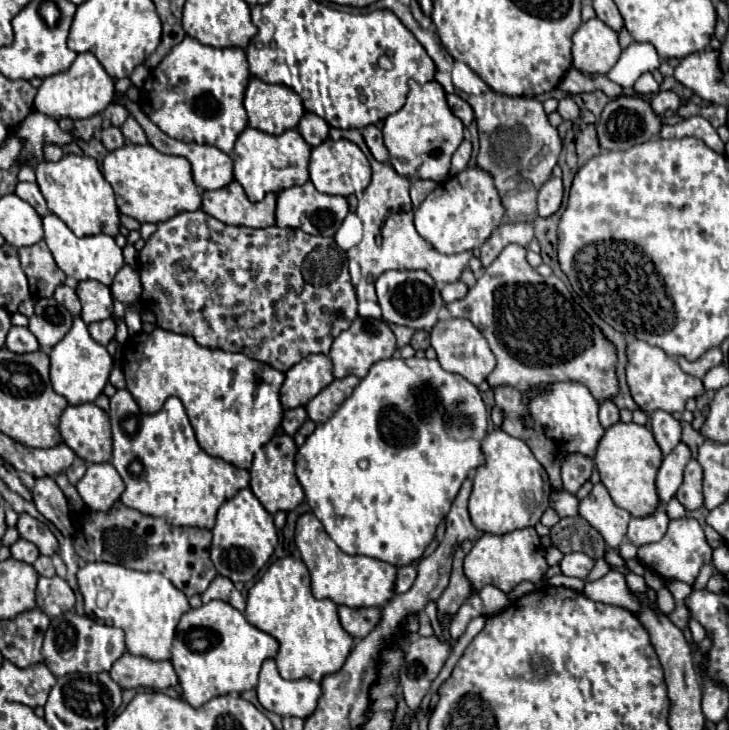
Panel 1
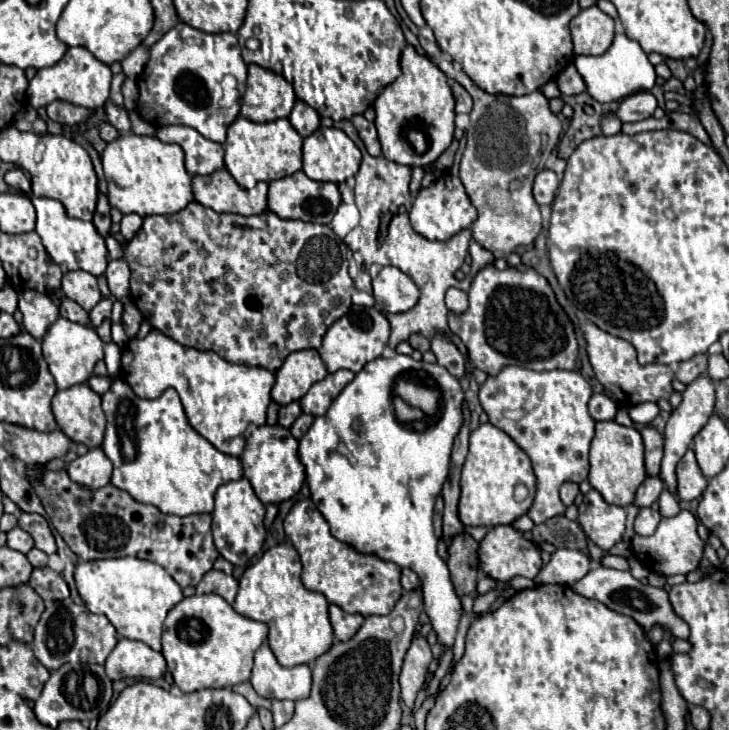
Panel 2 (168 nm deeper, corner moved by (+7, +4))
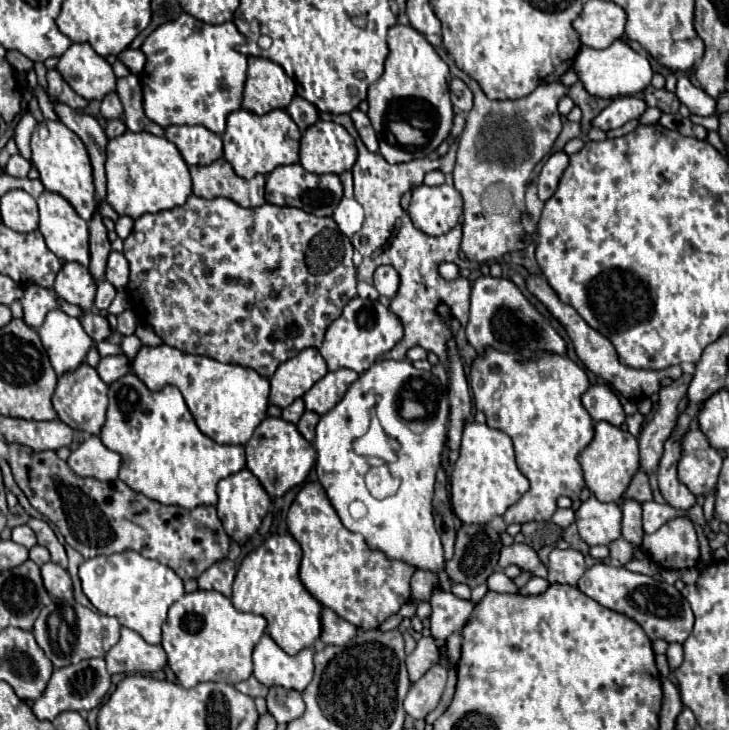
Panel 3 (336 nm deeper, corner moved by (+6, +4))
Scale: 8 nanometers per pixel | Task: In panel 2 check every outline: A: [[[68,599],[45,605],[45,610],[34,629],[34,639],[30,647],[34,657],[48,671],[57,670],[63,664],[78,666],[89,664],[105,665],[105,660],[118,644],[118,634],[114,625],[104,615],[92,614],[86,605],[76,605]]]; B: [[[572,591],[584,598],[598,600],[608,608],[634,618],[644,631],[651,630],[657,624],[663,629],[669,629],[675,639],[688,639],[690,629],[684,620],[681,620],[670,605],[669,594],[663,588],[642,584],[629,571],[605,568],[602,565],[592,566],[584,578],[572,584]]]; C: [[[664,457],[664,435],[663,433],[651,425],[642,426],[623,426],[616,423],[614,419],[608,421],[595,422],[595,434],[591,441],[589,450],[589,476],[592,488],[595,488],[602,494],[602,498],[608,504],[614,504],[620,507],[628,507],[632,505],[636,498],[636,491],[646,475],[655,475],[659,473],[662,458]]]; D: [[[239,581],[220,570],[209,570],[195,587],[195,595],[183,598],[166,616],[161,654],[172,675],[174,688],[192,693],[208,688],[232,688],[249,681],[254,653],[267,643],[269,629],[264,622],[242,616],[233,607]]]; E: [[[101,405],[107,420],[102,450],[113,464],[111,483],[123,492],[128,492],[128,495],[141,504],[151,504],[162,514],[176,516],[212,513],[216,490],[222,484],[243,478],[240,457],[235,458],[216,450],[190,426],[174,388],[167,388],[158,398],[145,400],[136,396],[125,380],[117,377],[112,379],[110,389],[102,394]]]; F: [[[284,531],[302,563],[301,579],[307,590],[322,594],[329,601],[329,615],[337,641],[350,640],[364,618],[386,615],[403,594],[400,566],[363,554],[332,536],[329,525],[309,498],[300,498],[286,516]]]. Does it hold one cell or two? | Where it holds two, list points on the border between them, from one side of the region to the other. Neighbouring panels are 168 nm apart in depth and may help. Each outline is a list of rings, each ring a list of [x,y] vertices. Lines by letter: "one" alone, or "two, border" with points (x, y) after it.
A: one
B: one
C: two, border (640, 428), (639, 434), (643, 441), (644, 466), (647, 474)
D: two, border (195, 595), (215, 593), (221, 595), (232, 605)
E: one
F: two, border (329, 603), (335, 603), (348, 612), (361, 613), (365, 616)

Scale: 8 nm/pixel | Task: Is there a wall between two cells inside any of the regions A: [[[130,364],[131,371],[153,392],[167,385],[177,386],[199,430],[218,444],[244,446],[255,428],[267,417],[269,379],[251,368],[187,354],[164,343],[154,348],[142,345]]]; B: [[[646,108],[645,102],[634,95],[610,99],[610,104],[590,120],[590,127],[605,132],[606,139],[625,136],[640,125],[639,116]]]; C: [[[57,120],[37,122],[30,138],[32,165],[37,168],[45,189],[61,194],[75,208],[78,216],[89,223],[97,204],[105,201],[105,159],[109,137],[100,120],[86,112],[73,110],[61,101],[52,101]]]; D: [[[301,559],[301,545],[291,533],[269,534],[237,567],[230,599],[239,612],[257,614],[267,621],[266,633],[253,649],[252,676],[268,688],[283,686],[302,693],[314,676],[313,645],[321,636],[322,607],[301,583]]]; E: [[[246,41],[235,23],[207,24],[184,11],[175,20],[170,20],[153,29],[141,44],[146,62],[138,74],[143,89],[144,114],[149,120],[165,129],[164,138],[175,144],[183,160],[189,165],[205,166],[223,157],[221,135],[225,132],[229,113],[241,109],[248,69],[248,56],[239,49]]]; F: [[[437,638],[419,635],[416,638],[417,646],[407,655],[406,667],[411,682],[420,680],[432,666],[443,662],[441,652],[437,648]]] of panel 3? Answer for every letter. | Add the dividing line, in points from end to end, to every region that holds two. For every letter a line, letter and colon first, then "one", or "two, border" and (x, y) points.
A: one
B: two, border (637, 119), (630, 119), (606, 133)
C: two, border (57, 119), (64, 123), (80, 139), (86, 149), (93, 176), (94, 199), (97, 203)
D: two, border (266, 633), (279, 646), (291, 654), (304, 647), (312, 649)
E: two, border (165, 129), (169, 125), (174, 124), (200, 124), (220, 135)
F: one

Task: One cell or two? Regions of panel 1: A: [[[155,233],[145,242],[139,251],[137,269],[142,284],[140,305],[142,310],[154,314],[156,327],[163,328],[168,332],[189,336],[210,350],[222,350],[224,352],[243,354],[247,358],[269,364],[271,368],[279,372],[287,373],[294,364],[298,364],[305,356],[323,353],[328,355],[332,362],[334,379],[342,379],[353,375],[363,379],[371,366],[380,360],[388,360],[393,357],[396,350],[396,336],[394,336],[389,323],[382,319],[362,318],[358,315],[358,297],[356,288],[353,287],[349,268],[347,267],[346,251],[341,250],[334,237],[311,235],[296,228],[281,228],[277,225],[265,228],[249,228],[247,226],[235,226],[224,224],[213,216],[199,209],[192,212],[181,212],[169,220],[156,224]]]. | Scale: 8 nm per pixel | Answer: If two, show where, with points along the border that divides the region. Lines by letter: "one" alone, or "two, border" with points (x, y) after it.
A: two, border (357, 314), (348, 327), (332, 340), (328, 354)

